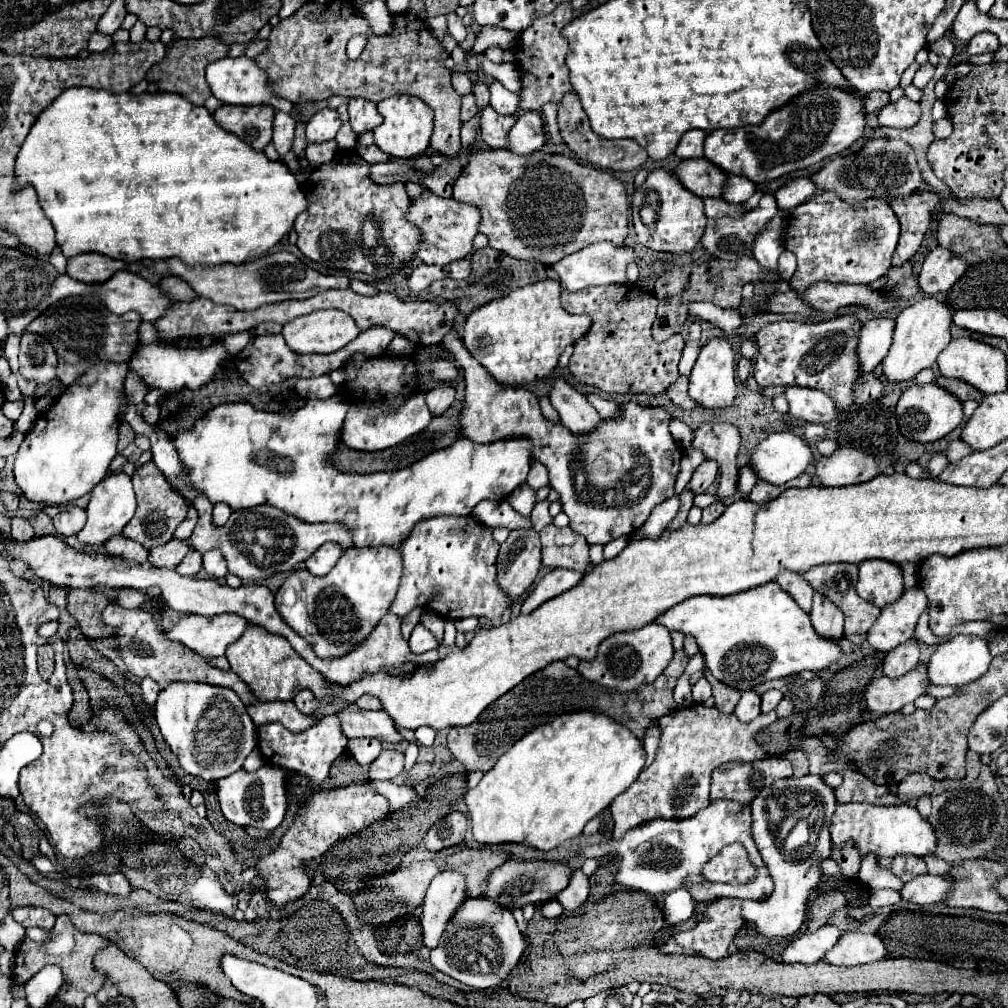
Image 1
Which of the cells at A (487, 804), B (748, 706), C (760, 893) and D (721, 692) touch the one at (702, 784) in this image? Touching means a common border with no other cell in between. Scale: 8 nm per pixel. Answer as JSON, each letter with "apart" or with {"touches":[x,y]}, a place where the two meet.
{"A":{"touches":[627,788]},"B":{"touches":[744,721]},"C":{"touches":[661,818]},"D":{"touches":[721,710]}}

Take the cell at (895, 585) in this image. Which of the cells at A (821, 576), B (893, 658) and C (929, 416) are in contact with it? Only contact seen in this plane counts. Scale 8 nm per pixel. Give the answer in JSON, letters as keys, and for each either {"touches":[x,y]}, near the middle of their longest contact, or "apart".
{"A":{"touches":[859,594]},"B":"apart","C":"apart"}

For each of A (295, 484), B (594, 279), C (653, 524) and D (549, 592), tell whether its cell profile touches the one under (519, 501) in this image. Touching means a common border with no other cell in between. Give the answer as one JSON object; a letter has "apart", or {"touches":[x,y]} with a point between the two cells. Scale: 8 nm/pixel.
{"A":{"touches":[514,491]},"B":"apart","C":"apart","D":"apart"}

